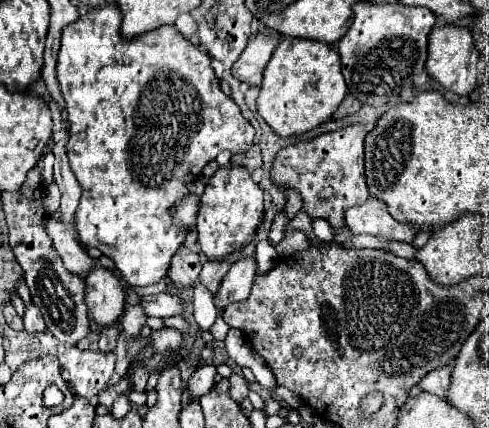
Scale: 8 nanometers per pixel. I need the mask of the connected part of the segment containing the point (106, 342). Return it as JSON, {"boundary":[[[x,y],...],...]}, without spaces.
{"boundary":[[[119,321],[113,323],[113,325],[109,325],[109,327],[103,327],[103,329],[101,329],[101,335],[99,335],[99,341],[97,341],[99,351],[111,353],[113,347],[115,347],[115,341],[117,341],[117,337],[119,337],[119,333],[121,333]]]}

